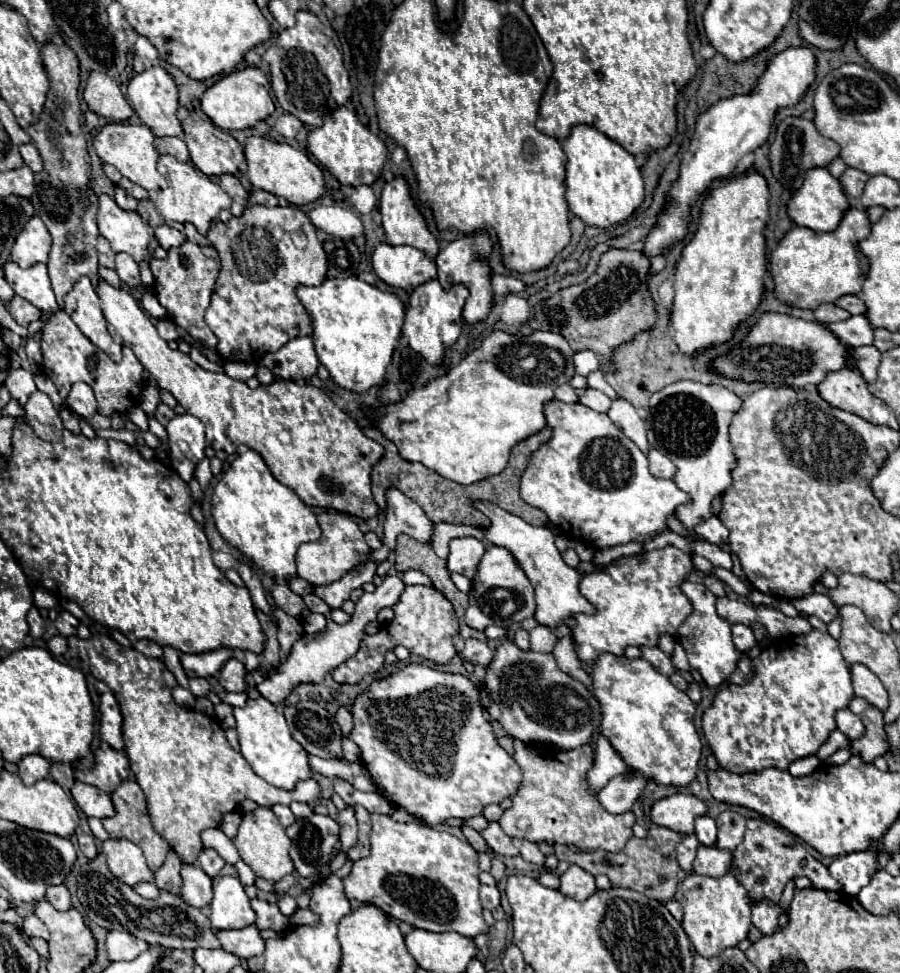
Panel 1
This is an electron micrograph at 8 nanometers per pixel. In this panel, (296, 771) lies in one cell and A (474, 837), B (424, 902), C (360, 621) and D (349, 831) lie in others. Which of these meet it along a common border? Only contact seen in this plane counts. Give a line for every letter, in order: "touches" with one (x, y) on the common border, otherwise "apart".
A: apart
B: apart
C: touches (269, 701)
D: apart

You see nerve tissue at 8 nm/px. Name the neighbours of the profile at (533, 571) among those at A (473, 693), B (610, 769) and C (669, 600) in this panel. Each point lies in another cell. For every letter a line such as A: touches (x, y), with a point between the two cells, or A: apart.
A: apart
B: apart
C: touches (586, 599)

